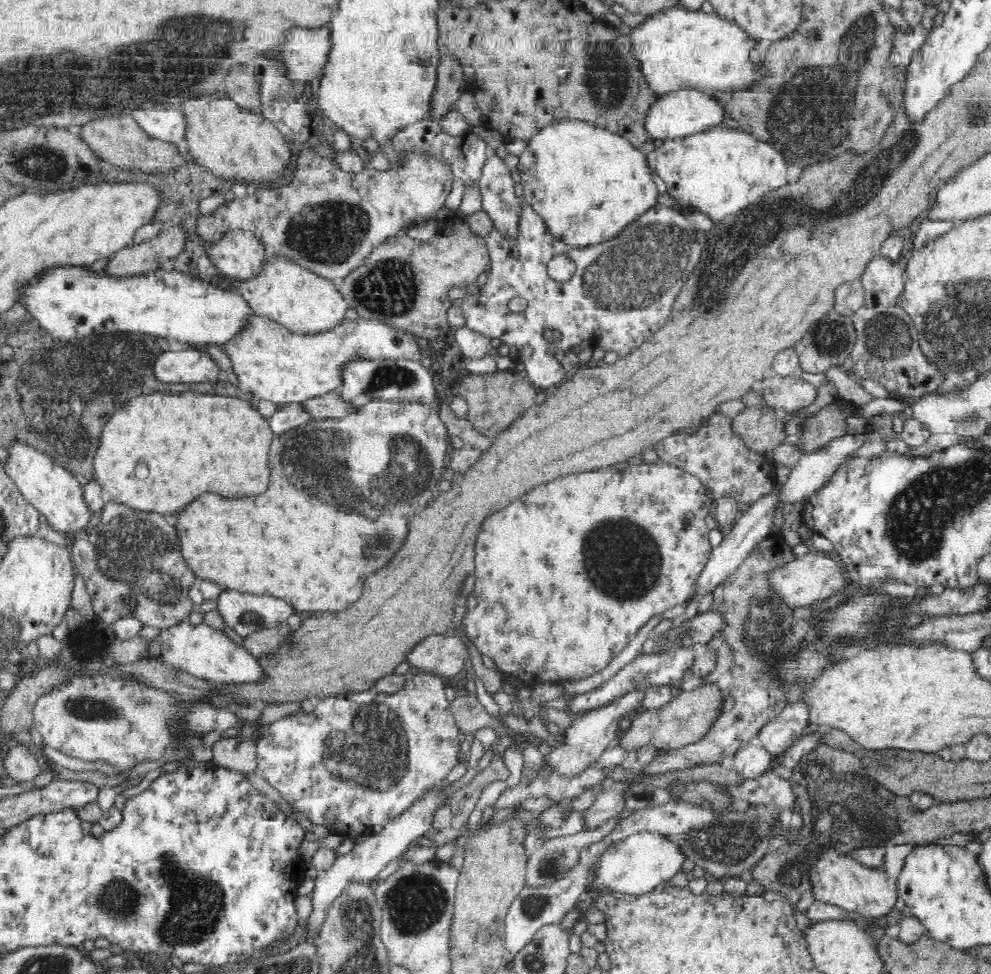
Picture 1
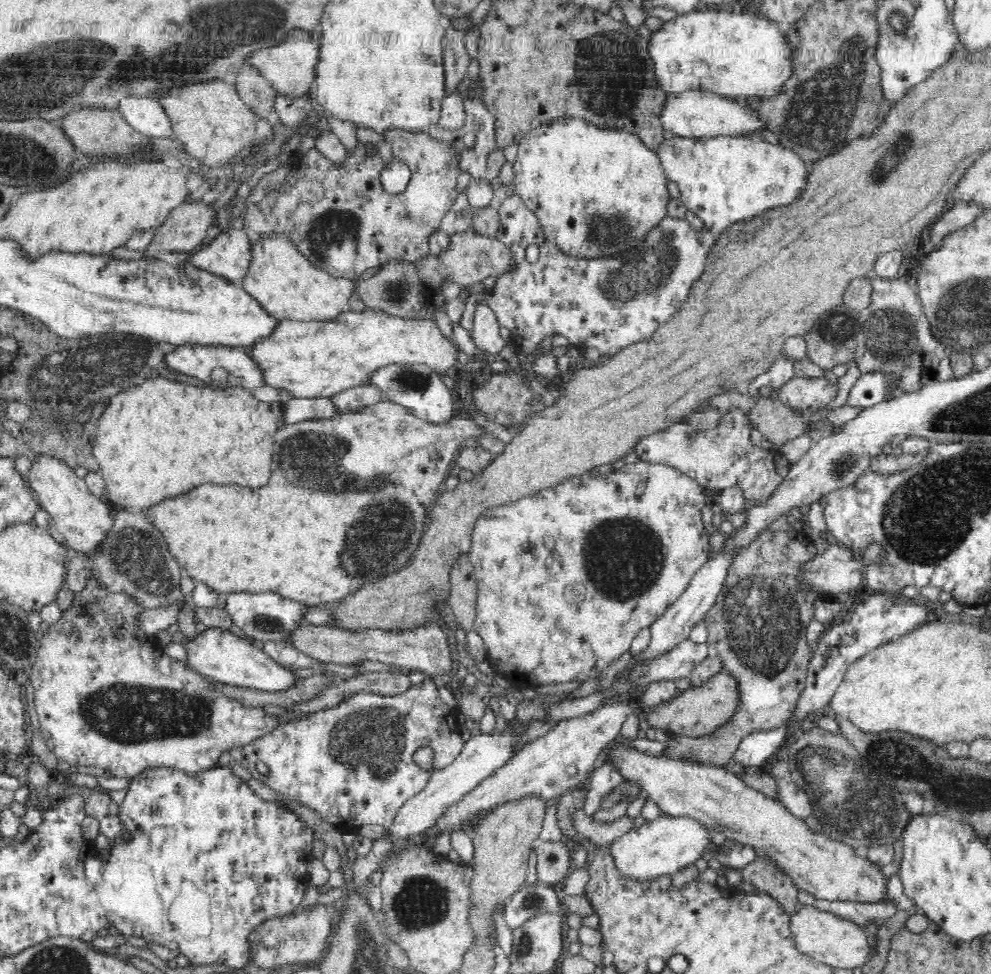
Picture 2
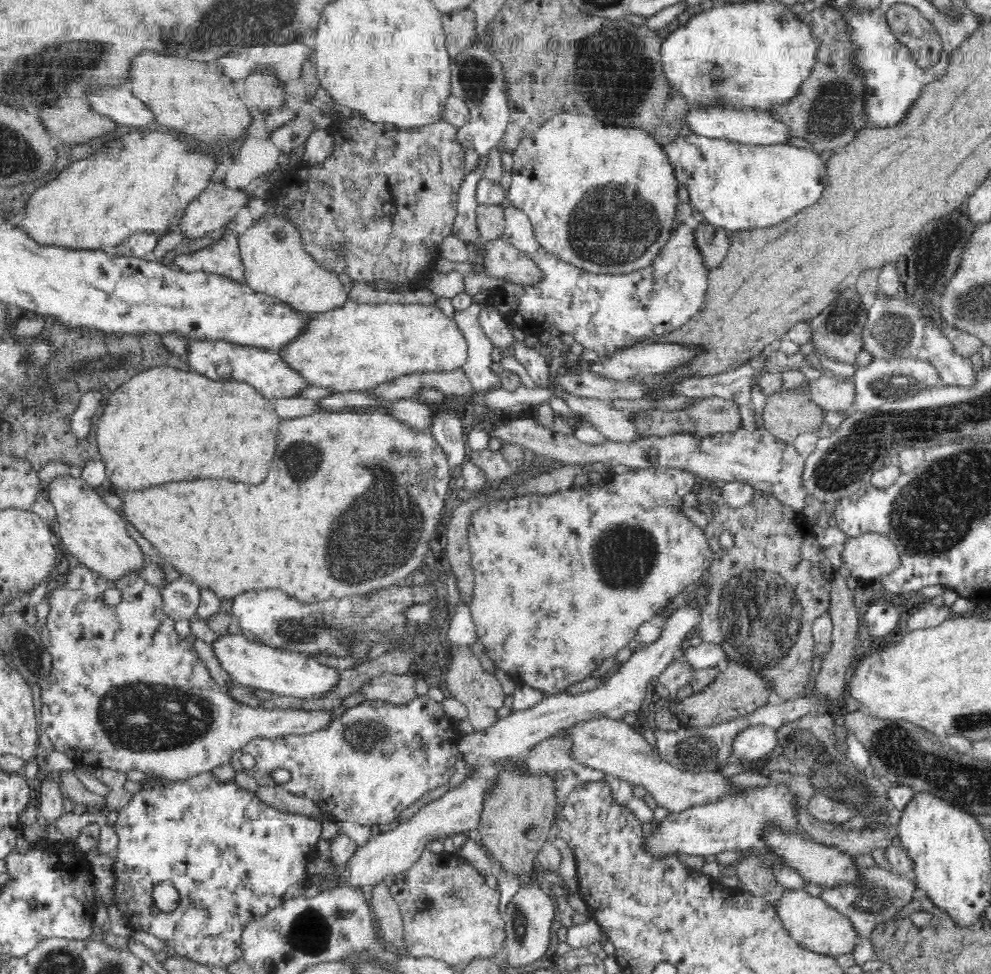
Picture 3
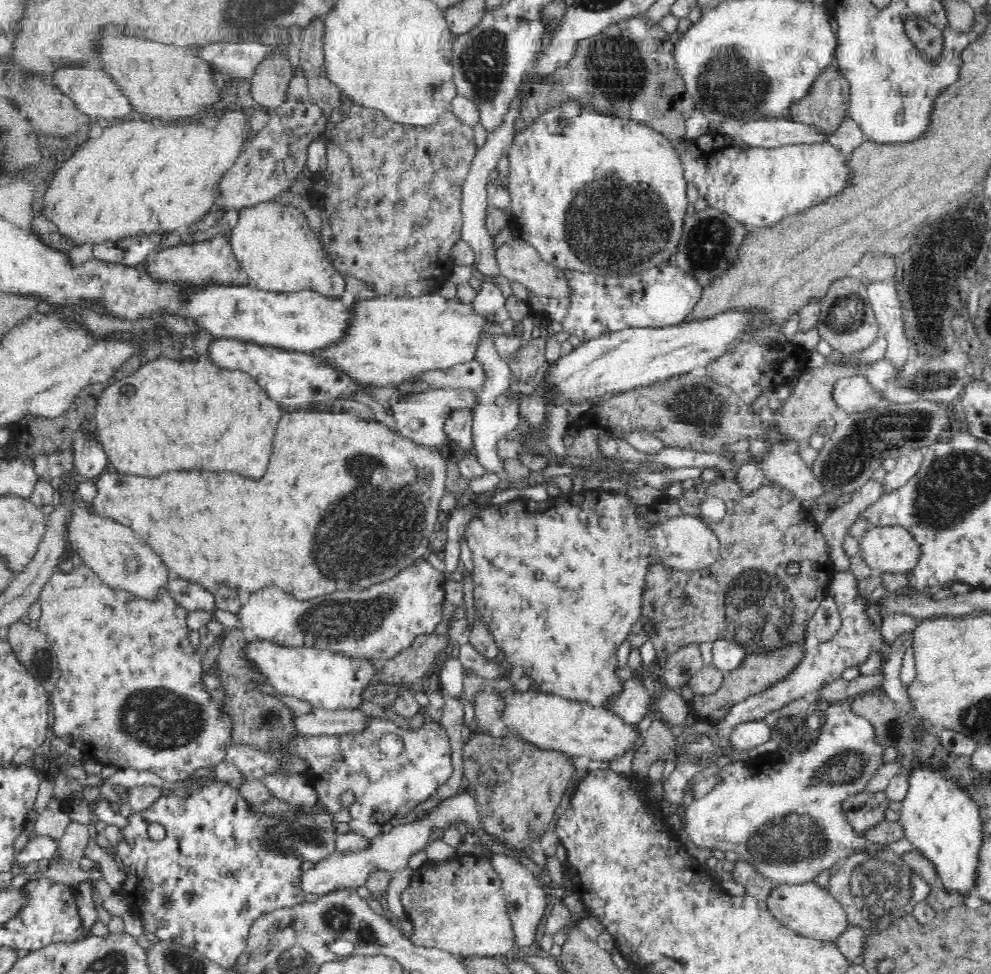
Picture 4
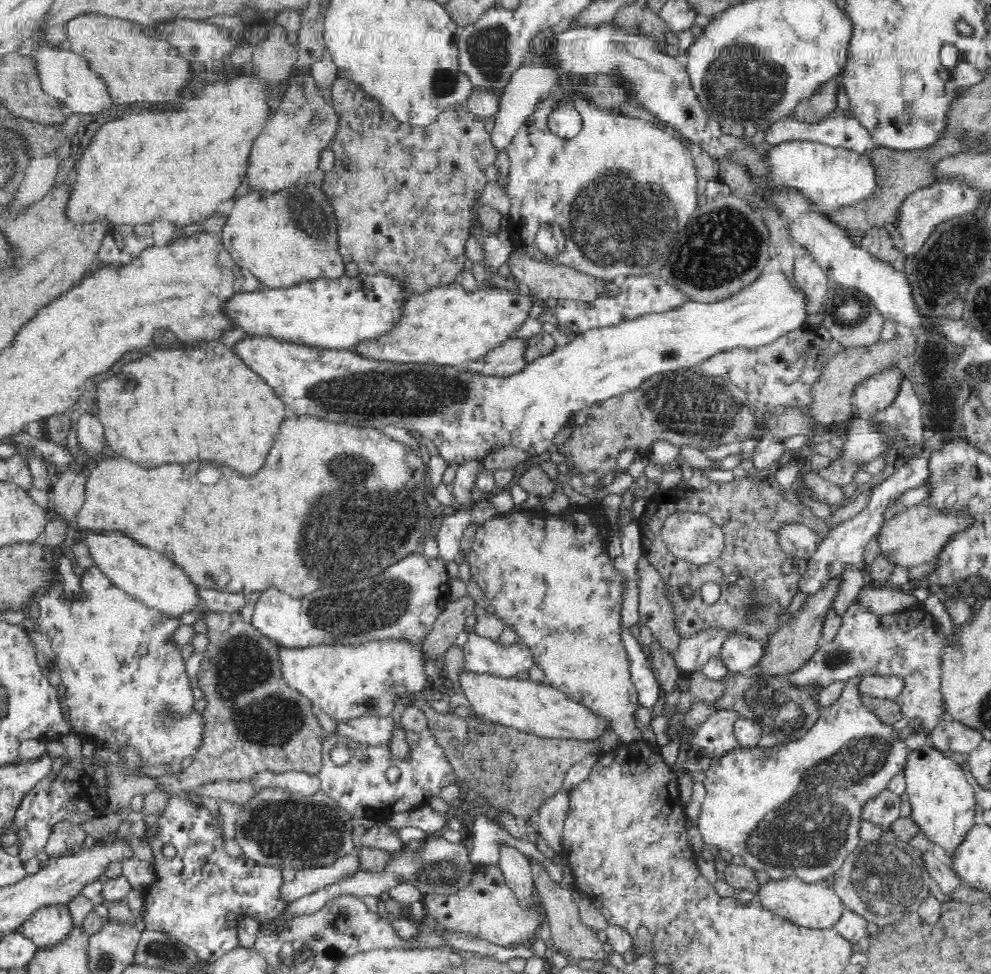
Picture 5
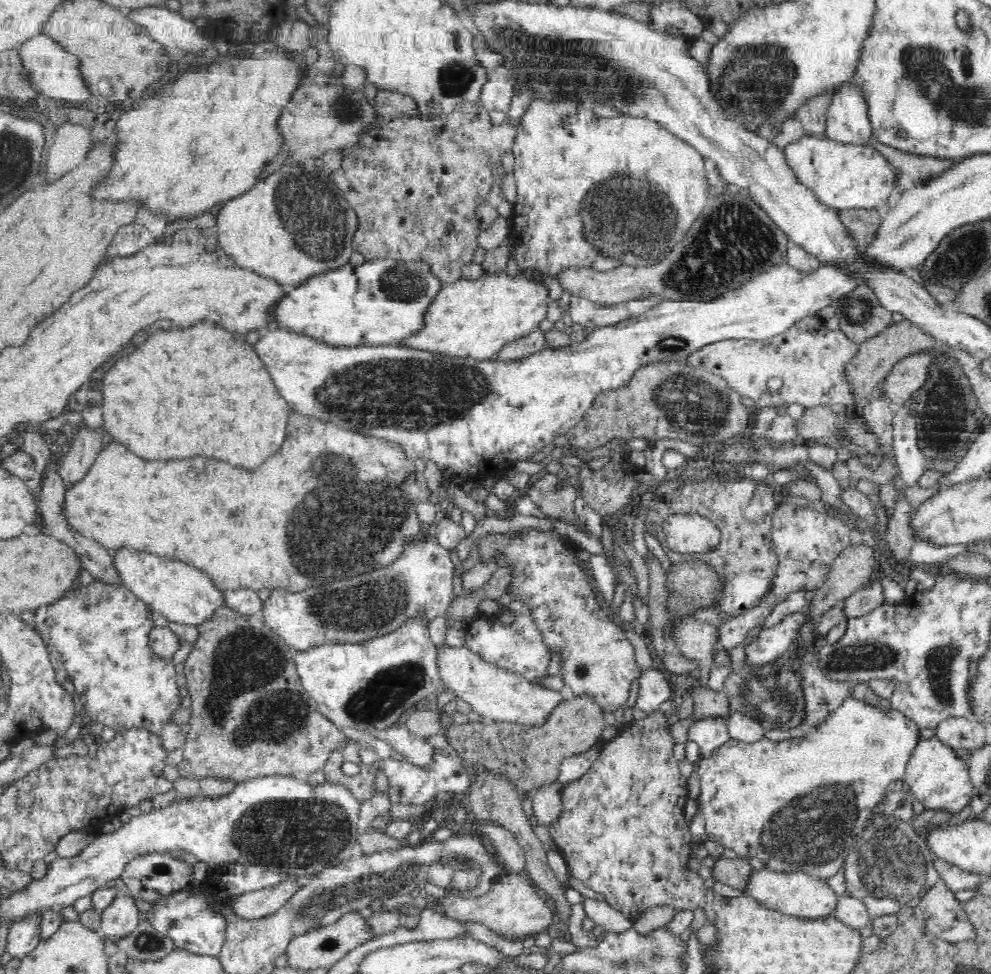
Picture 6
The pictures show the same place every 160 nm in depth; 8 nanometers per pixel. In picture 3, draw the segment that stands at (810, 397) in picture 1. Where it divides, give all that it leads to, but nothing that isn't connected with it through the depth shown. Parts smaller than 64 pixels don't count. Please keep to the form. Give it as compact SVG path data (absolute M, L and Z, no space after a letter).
M822 375L810 386L810 397L823 410L848 414L854 405L856 387L850 377Z

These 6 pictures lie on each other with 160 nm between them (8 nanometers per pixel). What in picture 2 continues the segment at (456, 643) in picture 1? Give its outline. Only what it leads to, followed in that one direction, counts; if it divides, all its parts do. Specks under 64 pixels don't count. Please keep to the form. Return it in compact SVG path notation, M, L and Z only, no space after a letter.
M306 624L301 630L294 632L294 635L289 637L288 642L310 658L322 663L334 662L342 665L360 665L365 660L379 660L386 664L395 665L398 668L406 666L406 668L412 671L419 670L425 676L448 674L451 670L453 660L452 646L448 648L448 643L451 642L446 642L446 634L436 624L422 624L422 626L416 626L416 628L399 630L385 630L384 628L347 630L346 628L339 628L339 626L334 625L311 626Z

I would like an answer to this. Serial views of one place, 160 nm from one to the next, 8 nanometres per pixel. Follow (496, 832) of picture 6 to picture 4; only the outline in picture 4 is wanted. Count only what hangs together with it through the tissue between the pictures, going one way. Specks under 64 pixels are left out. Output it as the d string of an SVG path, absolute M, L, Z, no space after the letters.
M492 853L490 861L494 870L498 873L502 888L506 897L507 907L509 908L510 919L516 935L515 945L520 948L528 948L534 944L537 926L544 916L546 907L546 886L542 881L526 869L522 863L510 857L510 854Z

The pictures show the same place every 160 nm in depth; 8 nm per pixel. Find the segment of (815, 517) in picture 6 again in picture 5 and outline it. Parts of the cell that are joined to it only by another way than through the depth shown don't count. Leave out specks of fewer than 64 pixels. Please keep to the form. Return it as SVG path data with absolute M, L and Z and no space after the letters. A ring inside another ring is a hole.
M787 522L777 530L778 545L790 559L806 563L821 547L823 538L808 524ZM708 628L684 638L678 650L672 653L676 666L684 678L712 657L719 656L722 646L732 634L733 630L729 628Z

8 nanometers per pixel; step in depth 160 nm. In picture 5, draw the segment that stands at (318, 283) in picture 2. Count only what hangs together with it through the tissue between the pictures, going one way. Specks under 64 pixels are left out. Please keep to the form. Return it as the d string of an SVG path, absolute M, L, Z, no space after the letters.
M300 181L281 191L252 189L233 201L221 243L234 262L257 276L264 288L290 288L308 280L344 274L346 262L338 243L340 223L322 186L307 186Z

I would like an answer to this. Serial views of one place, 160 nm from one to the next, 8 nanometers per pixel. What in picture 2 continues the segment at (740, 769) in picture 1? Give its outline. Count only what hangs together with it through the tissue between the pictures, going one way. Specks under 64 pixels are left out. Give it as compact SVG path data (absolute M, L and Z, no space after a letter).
M783 725L749 732L740 739L732 759L740 762L745 768L762 767L766 760L780 749L785 732Z

